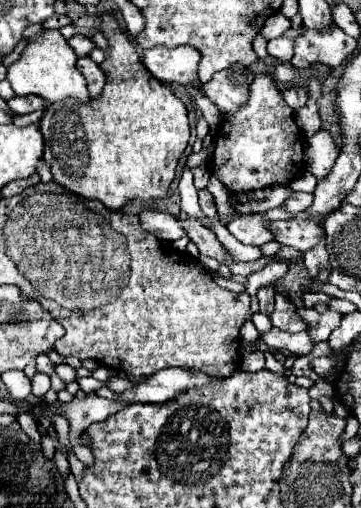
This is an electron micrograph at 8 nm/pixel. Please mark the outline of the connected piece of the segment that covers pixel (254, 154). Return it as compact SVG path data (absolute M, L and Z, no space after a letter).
M257 75L251 95L239 113L223 117L217 151L213 153L213 173L233 193L247 193L271 185L287 185L303 169L303 137L293 119L293 109L285 103L271 75Z

